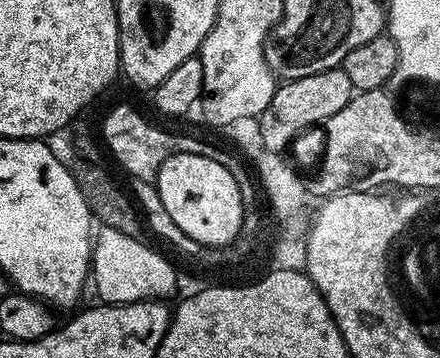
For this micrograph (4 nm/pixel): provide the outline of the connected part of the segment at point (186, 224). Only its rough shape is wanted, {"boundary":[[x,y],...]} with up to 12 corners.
{"boundary":[[170,154],[154,186],[187,237],[230,247],[241,192],[208,156]]}

